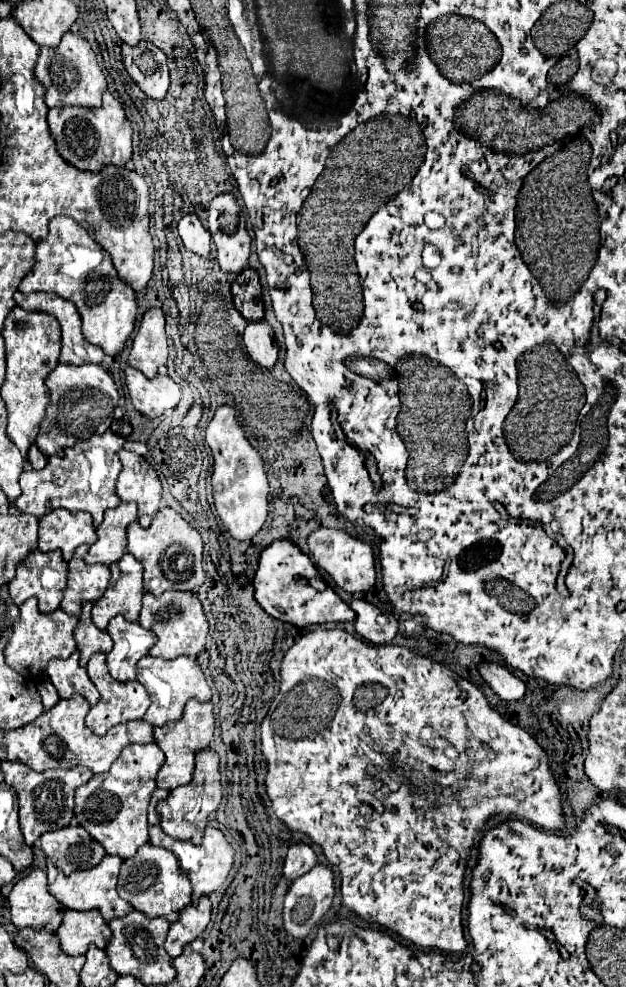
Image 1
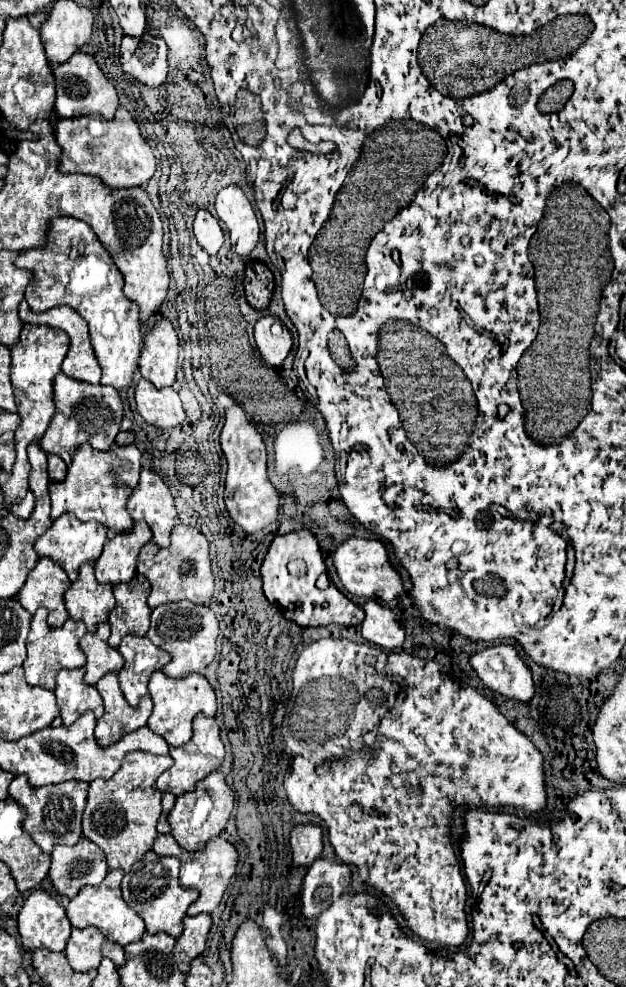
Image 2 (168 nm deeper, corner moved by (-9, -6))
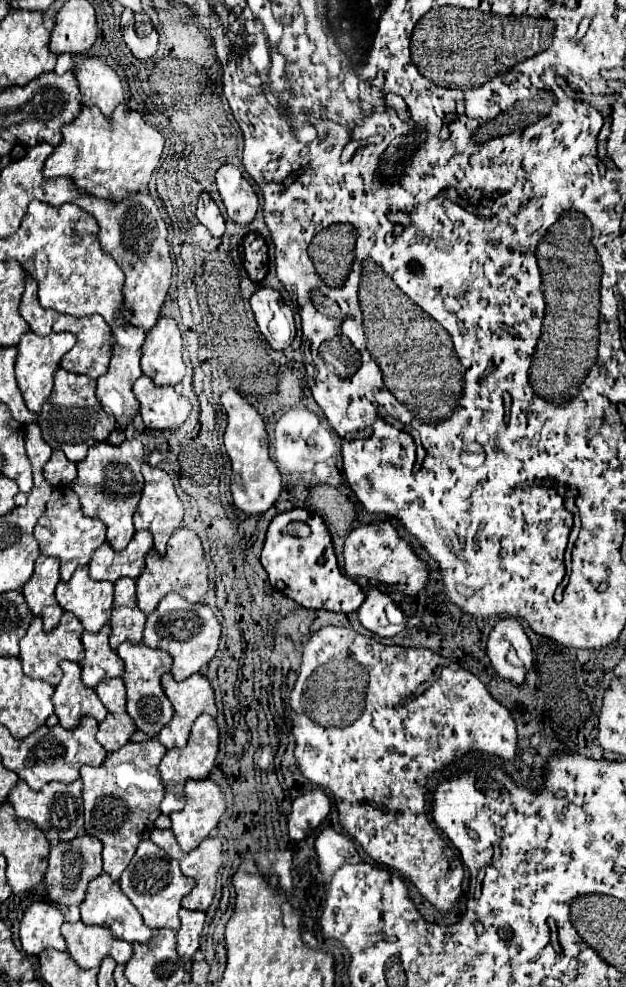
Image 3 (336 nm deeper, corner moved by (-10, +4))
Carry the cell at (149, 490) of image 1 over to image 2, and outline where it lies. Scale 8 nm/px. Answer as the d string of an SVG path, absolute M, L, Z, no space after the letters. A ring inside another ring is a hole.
M144 468L140 472L140 482L132 490L126 510L134 520L146 520L152 530L152 540L160 546L170 544L170 532L176 526L176 508L172 502L172 494L164 480Z

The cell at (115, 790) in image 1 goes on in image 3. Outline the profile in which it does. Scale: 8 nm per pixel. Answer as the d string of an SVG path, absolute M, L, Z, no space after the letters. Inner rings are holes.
M157 738L147 742L127 742L121 750L107 754L101 766L81 768L85 832L103 842L103 872L113 882L119 882L137 844L143 838L149 838L153 822L161 814L159 804L165 788L157 776L157 766L165 752L165 746L161 746Z

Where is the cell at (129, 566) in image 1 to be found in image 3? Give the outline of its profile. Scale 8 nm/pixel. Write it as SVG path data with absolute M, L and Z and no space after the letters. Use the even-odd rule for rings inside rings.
M121 578L121 582L115 582L115 600L109 626L111 626L111 638L109 638L111 650L117 650L121 642L133 642L133 644L141 642L145 628L145 614L137 608L135 580Z

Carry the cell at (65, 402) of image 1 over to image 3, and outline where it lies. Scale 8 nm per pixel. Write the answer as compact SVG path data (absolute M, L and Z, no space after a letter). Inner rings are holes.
M57 368L53 392L41 408L41 432L45 442L49 442L51 448L63 450L67 460L79 462L87 456L87 448L97 442L105 442L109 432L113 430L113 416L105 414L95 398L95 380L89 380L83 374L73 374L63 368Z

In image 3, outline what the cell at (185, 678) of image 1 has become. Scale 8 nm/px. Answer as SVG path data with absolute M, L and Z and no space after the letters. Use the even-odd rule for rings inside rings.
M165 674L163 690L175 708L175 716L173 722L169 722L165 730L161 730L159 742L165 748L183 748L197 716L217 716L213 688L201 674L193 674L191 678L185 678L181 682L175 682L171 674Z

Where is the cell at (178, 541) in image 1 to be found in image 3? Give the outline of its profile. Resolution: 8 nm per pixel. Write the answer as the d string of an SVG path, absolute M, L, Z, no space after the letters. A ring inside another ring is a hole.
M179 528L167 542L167 554L159 556L155 550L147 554L147 564L137 578L137 606L141 612L151 614L157 606L157 602L167 594L167 592L177 592L189 602L203 602L203 594L207 592L209 586L209 572L207 572L207 562L203 558L203 546L199 536L193 530Z

